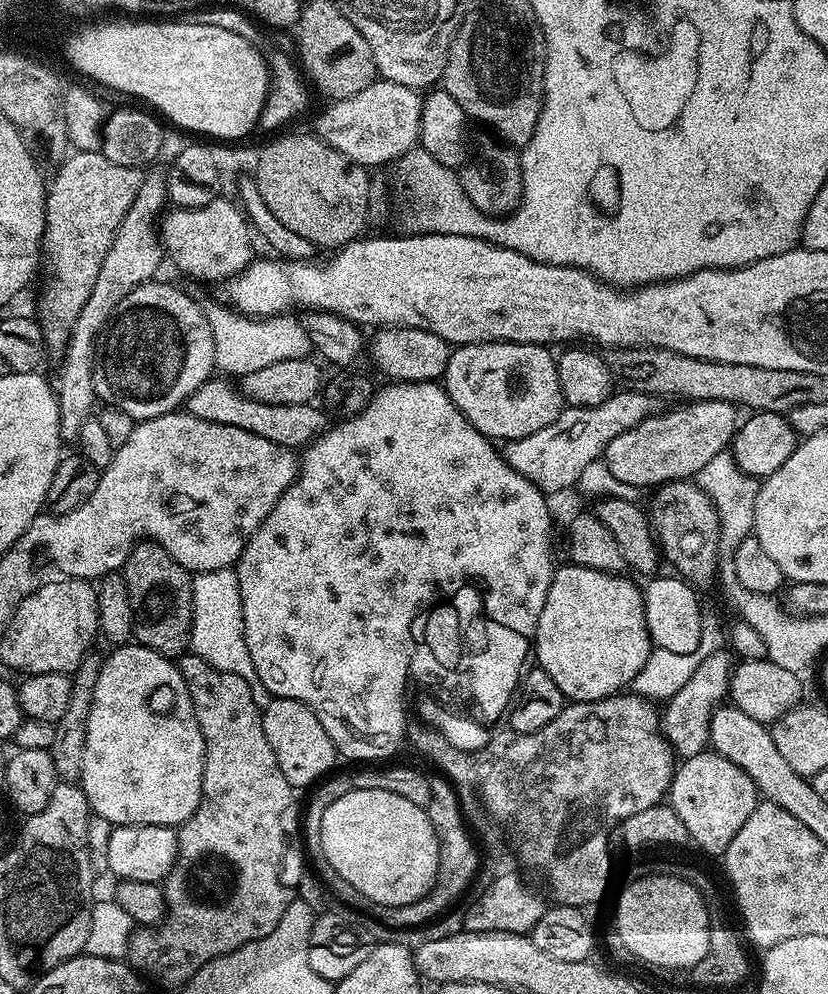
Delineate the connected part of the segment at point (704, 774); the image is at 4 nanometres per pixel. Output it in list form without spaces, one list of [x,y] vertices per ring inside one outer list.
[[[705,750],[696,756],[687,757],[684,764],[672,773],[672,787],[668,789],[667,799],[682,818],[686,826],[688,840],[696,843],[704,852],[722,854],[734,842],[734,834],[742,830],[746,818],[754,814],[758,803],[758,793],[750,774],[734,762],[722,758],[716,752]]]

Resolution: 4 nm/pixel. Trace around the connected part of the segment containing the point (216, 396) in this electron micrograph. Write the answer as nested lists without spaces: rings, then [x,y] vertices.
[[[210,378],[186,401],[186,410],[194,418],[209,420],[222,426],[238,426],[242,430],[250,430],[250,434],[258,434],[258,438],[266,438],[266,442],[274,442],[278,446],[286,446],[293,450],[303,449],[312,443],[326,427],[326,412],[315,403],[298,406],[270,406],[270,402],[258,402],[245,396],[239,387],[236,388],[231,379]]]

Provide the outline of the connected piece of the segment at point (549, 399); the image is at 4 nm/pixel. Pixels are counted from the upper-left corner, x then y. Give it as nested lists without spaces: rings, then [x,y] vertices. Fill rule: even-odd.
[[[491,340],[488,344],[461,344],[452,348],[442,387],[447,390],[454,406],[458,406],[464,417],[484,436],[496,442],[526,438],[526,434],[534,434],[534,430],[550,426],[565,407],[558,382],[557,357],[548,352],[551,351],[543,344],[511,344],[501,340]]]

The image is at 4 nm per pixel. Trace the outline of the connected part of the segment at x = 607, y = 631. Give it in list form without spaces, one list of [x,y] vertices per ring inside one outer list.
[[[571,562],[565,563],[565,568],[557,567],[552,574],[550,582],[550,590],[546,598],[546,606],[542,606],[542,614],[538,618],[538,626],[536,627],[536,635],[534,637],[534,660],[535,663],[546,670],[546,674],[550,674],[550,678],[554,678],[554,682],[558,685],[558,690],[562,690],[562,694],[572,702],[581,700],[605,700],[607,696],[615,696],[623,693],[625,689],[632,683],[632,679],[638,674],[638,670],[642,670],[642,666],[646,666],[646,658],[653,655],[654,645],[651,634],[647,628],[646,610],[644,609],[644,594],[641,585],[636,585],[634,581],[627,580],[627,575],[613,574],[603,572],[602,570],[590,570],[583,568]]]

